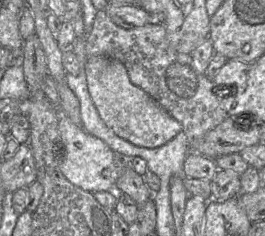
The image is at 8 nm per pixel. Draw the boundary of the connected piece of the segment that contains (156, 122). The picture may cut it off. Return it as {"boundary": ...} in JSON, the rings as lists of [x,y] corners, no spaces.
{"boundary":[[[105,56],[88,57],[85,74],[88,91],[101,119],[120,138],[135,146],[157,148],[182,131],[182,125],[177,120],[130,81],[120,61]]]}

